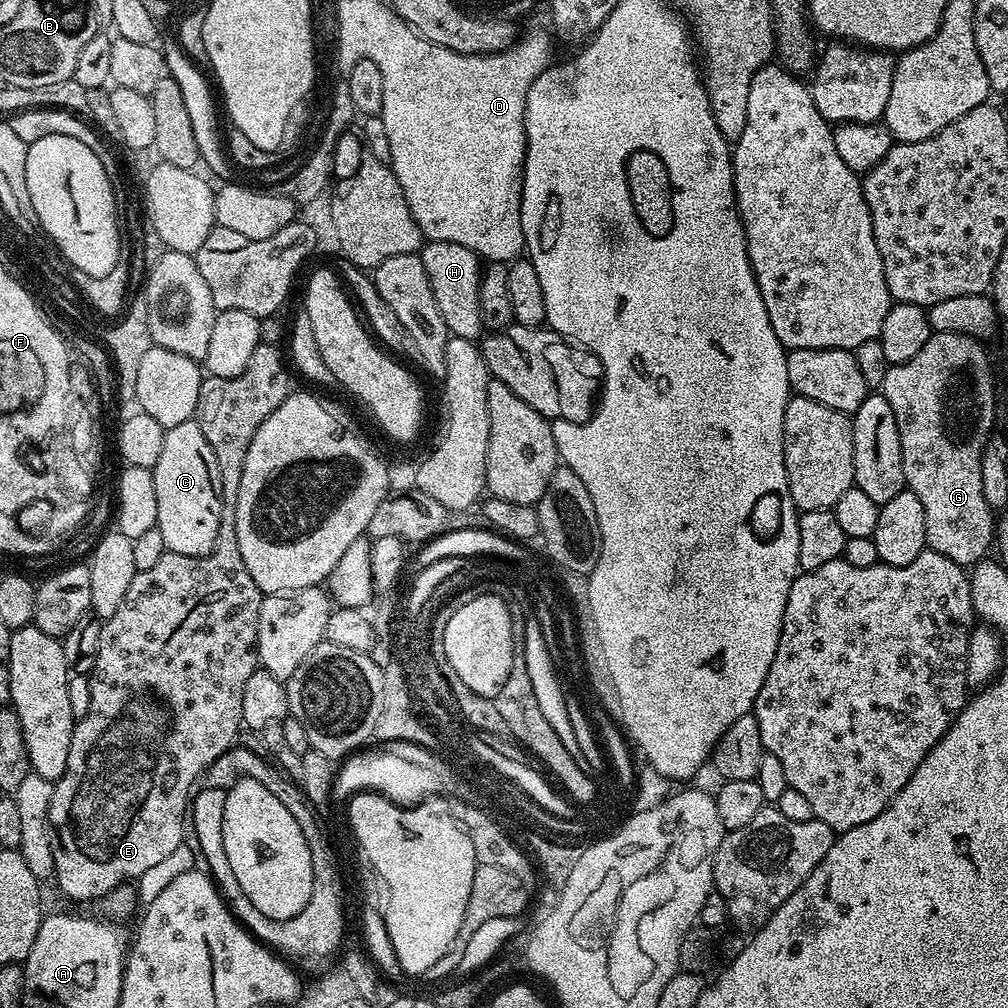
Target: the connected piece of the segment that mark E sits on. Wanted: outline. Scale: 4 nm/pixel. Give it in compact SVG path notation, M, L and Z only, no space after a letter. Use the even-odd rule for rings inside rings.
M262 342L254 350L254 354L250 354L250 362L246 366L246 370L242 370L242 374L238 374L234 378L218 378L217 376L205 375L200 381L200 389L198 390L198 406L196 407L195 421L198 430L202 430L206 442L210 442L210 450L214 450L214 462L218 462L218 478L220 479L220 498L223 500L222 518L218 526L218 538L214 550L208 556L183 556L182 554L174 554L166 551L162 554L162 558L158 558L158 562L150 570L142 570L134 574L134 582L130 582L130 586L126 589L126 595L122 597L122 606L118 606L117 612L108 620L103 621L100 625L100 637L98 638L98 654L96 661L90 673L90 710L82 719L75 721L72 729L72 737L70 738L70 754L66 758L66 770L60 775L59 780L55 781L52 786L52 797L50 798L50 810L48 811L48 826L54 833L55 843L58 850L54 854L54 866L56 874L54 884L60 887L60 892L64 896L69 896L72 900L93 900L99 901L108 892L114 891L116 888L127 885L129 882L136 882L146 870L157 865L158 862L164 861L178 846L185 843L184 824L186 828L186 817L190 812L190 793L193 791L192 783L196 779L198 781L205 775L207 769L220 755L231 749L237 743L238 737L242 732L244 719L242 718L242 686L246 686L246 678L250 678L250 674L254 674L254 670L258 666L258 657L256 654L256 639L258 638L258 614L260 613L260 602L262 593L260 587L254 582L254 578L250 578L250 570L246 570L246 562L242 562L242 550L238 550L238 538L236 537L236 503L238 502L238 486L242 486L242 466L246 466L246 450L250 450L250 442L254 442L254 434L258 434L258 426L262 426L262 422L266 422L266 418L270 418L270 414L274 414L274 410L278 410L278 406L282 406L282 402L286 402L286 398L293 391L294 385L288 377L290 373L289 365L286 363L286 356L283 351L280 352L274 345L268 342Z

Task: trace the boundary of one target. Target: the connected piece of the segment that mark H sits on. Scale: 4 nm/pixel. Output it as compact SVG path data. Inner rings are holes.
M428 240L421 247L418 255L422 258L422 266L426 266L426 274L434 290L434 302L438 302L442 322L446 322L449 333L458 338L479 341L485 331L478 298L482 275L481 257L475 252L466 250L466 246L458 246L458 242L438 242L437 240Z

